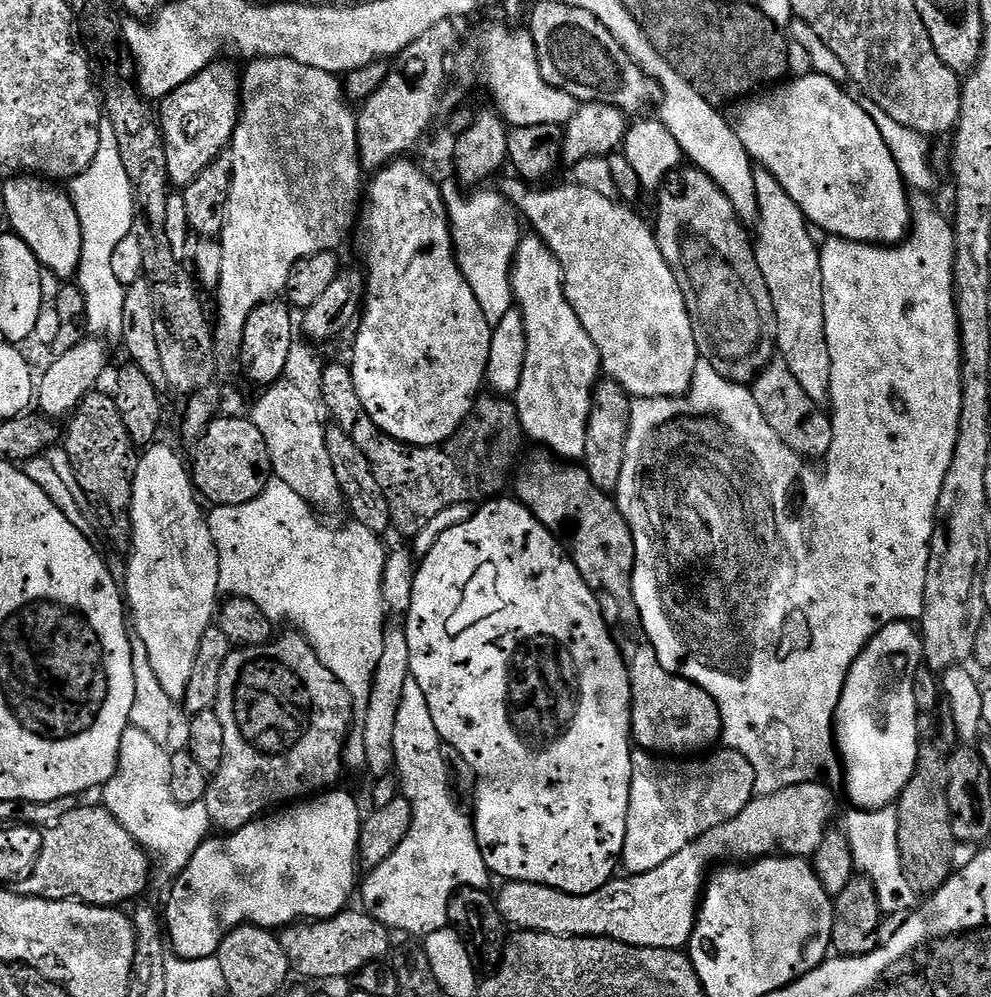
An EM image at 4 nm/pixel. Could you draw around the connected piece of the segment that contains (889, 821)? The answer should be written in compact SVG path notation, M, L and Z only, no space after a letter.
M889 806L875 810L864 810L859 815L860 824L864 827L864 852L860 852L860 850L853 851L852 857L856 863L857 873L865 876L874 886L874 890L878 894L878 906L881 913L911 913L917 907L918 893L915 888L910 886L902 866L902 858L898 850L896 808Z

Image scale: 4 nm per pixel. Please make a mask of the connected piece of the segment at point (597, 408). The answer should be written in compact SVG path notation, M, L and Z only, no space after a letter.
M601 379L592 392L582 467L590 474L594 486L598 486L603 492L615 493L618 482L622 478L622 466L626 462L626 442L631 421L632 401L628 397L627 390L616 380Z

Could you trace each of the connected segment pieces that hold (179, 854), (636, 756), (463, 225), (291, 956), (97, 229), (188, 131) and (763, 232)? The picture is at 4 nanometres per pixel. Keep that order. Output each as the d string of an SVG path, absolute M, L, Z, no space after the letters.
M130 726L122 734L120 753L116 759L116 772L107 784L103 785L103 792L103 807L114 814L114 818L118 818L120 825L143 846L145 852L151 854L155 859L157 856L164 863L165 870L172 872L171 874L179 874L190 862L190 858L194 858L198 846L202 846L204 841L209 839L208 828L211 829L213 823L208 813L208 807L203 802L180 804L176 801L170 790L169 749L165 745L154 742L154 738L150 738L150 734L146 734L142 730Z
M643 750L633 751L630 802L626 814L626 842L622 868L641 876L666 858L674 858L706 830L730 822L757 795L754 766L731 750L712 750L699 758L661 758Z
M445 183L442 191L444 205L448 207L448 222L452 226L456 265L462 270L466 282L470 282L470 290L474 290L474 298L478 298L478 306L482 306L482 314L486 314L486 322L495 326L514 308L512 264L522 239L521 221L515 208L499 191L472 190L467 196L459 192L464 190L452 184Z
M345 910L325 920L313 920L290 924L279 933L280 945L288 959L288 967L293 973L305 976L308 980L336 980L339 976L355 977L368 964L383 961L389 955L390 943L388 944L389 929L379 924L373 916L369 916L363 910Z
M101 123L98 154L94 154L94 162L90 162L85 172L70 181L70 195L81 223L82 248L78 286L86 298L88 332L100 338L116 338L122 330L122 302L126 285L114 278L110 258L114 255L118 242L132 235L134 194L130 178L126 178L126 166L122 166L122 154L118 150L118 138L114 135L112 124Z
M217 62L206 66L190 82L178 86L158 104L160 131L164 133L168 179L183 190L210 162L214 162L231 145L240 120L242 76L232 64Z
M756 170L757 210L754 221L754 247L758 270L766 278L776 315L776 350L779 359L787 362L794 378L821 406L829 403L830 346L826 346L826 314L822 290L822 266L818 240L812 237L810 221L799 206L786 194L773 172Z

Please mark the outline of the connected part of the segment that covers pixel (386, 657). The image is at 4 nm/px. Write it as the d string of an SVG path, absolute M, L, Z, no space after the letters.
M389 623L384 629L382 659L372 679L372 689L366 710L366 722L362 726L366 742L366 768L373 772L373 777L389 775L397 763L394 754L394 730L398 728L398 702L402 686L410 679L410 646L401 623Z

